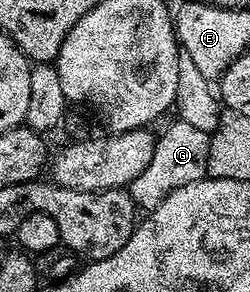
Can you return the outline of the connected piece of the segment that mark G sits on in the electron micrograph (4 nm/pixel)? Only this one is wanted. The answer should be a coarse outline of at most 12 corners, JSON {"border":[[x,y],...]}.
{"border":[[174,119],[128,186],[149,211],[207,178],[211,134]]}

